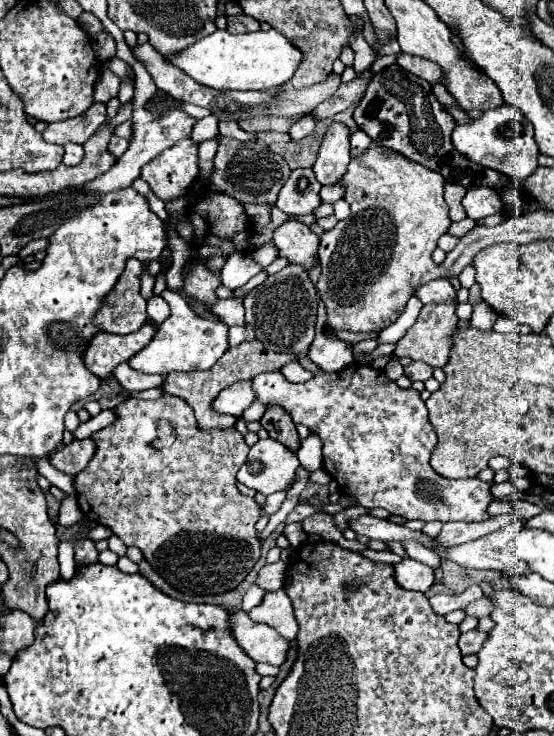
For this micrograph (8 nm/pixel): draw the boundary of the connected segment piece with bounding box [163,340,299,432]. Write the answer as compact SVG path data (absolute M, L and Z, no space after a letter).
M251 340L251 342L243 342L235 348L229 348L217 362L215 368L209 368L207 372L173 372L171 376L165 378L163 390L165 394L171 396L179 396L183 398L195 412L195 418L199 422L199 430L227 430L227 428L235 428L237 418L227 416L227 414L209 414L211 402L213 398L227 386L231 386L233 382L241 382L241 380L251 380L253 376L261 374L261 372L277 372L281 370L285 364L289 362L299 362L297 354L275 354L275 352L267 352L263 348L263 344L259 340Z

